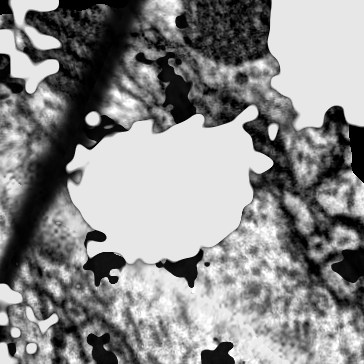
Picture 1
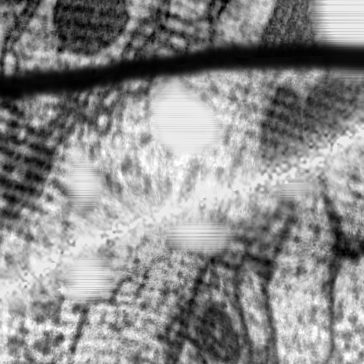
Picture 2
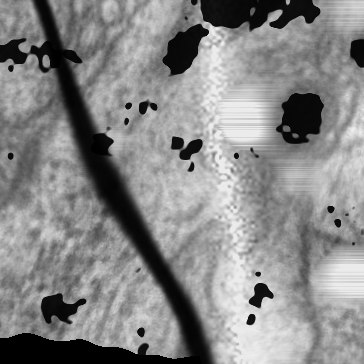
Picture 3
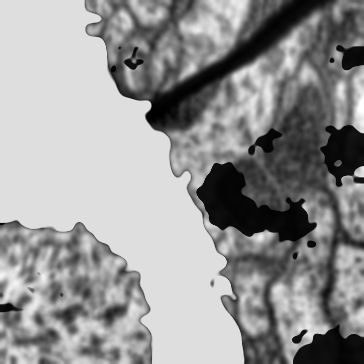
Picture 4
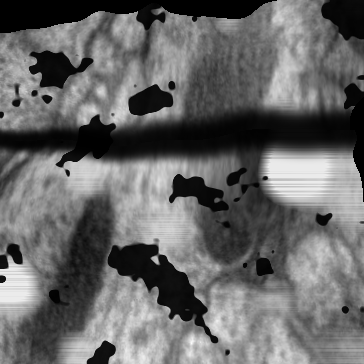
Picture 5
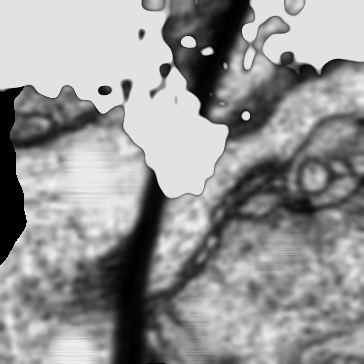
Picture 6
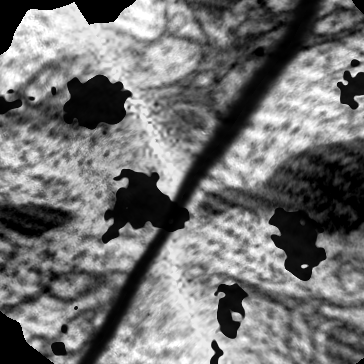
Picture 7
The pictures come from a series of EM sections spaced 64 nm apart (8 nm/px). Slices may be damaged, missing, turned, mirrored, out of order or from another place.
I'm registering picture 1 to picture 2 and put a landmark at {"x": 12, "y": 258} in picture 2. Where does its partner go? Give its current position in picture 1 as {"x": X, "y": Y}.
{"x": 317, "y": 313}

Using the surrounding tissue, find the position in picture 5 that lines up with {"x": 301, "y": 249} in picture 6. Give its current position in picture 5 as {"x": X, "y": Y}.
{"x": 20, "y": 123}

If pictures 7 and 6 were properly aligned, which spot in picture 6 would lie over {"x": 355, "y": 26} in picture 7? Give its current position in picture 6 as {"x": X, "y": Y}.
{"x": 19, "y": 139}

